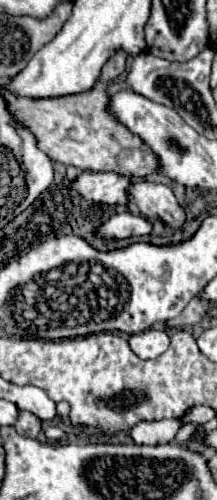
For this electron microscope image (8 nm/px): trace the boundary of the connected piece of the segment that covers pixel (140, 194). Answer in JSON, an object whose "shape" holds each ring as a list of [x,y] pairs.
{"shape":[[[135,181],[129,185],[127,195],[145,217],[151,217],[151,221],[161,219],[171,227],[183,227],[185,213],[169,187],[153,181]]]}

